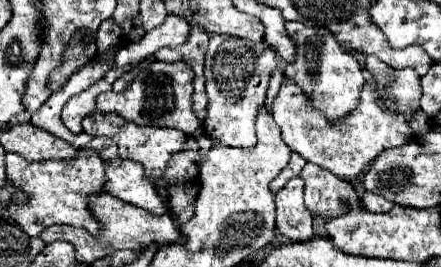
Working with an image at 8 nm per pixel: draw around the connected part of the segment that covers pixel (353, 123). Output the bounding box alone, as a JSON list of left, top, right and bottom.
[272,69,420,181]

